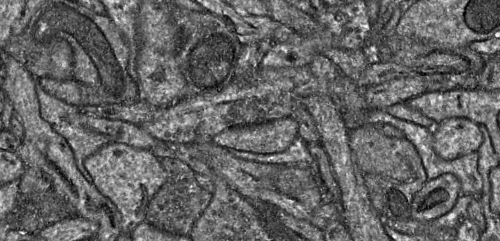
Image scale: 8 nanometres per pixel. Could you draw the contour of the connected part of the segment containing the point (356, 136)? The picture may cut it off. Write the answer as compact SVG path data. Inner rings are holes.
M370 124L349 130L348 139L361 172L374 175L382 188L384 199L382 220L410 219L413 197L428 180L415 146L404 137L388 137Z

